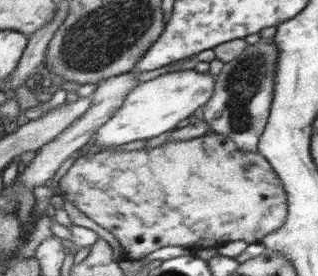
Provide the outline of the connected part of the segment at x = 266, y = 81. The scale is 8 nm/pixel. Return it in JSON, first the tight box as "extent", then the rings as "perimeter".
{"extent":[201,38,278,152],"perimeter":[[[259,38],[252,44],[246,44],[242,53],[236,54],[232,61],[224,63],[214,76],[214,91],[209,103],[202,109],[201,119],[209,129],[218,135],[228,137],[243,152],[257,152],[257,145],[265,125],[269,120],[276,73],[278,48],[274,38]]]}

